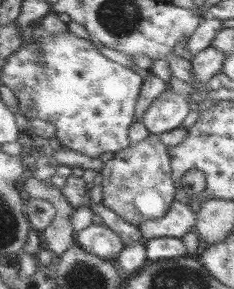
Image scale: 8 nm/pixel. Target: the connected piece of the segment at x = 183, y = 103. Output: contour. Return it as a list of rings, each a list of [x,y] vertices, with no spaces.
[[[169,88],[147,110],[143,122],[151,134],[173,131],[185,123],[192,107],[187,98],[184,99]]]

